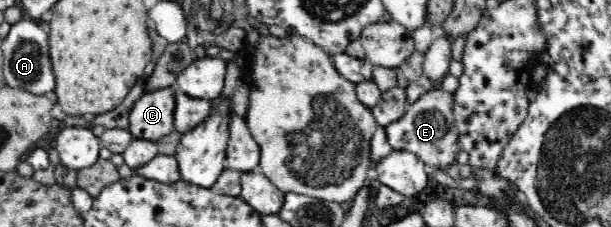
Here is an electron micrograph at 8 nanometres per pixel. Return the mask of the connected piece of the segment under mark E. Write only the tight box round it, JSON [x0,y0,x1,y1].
[384,87,462,174]

